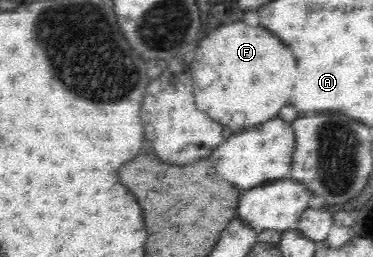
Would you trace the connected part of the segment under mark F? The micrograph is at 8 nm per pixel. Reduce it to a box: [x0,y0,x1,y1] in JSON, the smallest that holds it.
[190,24,296,135]

